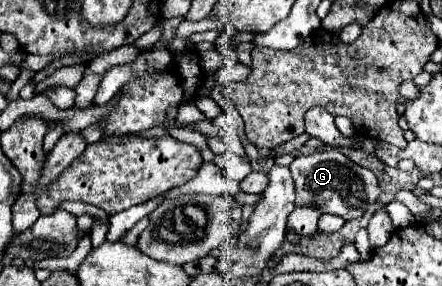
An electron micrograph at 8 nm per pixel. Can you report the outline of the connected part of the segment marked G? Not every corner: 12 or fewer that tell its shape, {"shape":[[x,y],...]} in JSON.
{"shape":[[338,150],[292,164],[296,206],[346,222],[384,192]]}

